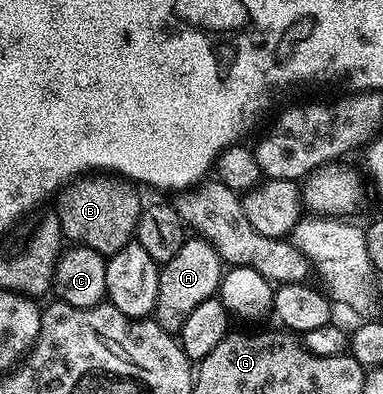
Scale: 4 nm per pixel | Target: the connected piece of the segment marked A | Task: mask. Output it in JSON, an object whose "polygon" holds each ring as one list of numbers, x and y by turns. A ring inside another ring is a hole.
{"polygon":[[202,236,184,237,177,254,168,262,162,263,159,271,154,321,158,322,161,328,178,332,185,324,185,316,189,316,189,312,193,312,197,304,207,298,216,297,224,281,223,270,225,271,225,263,210,240]]}

